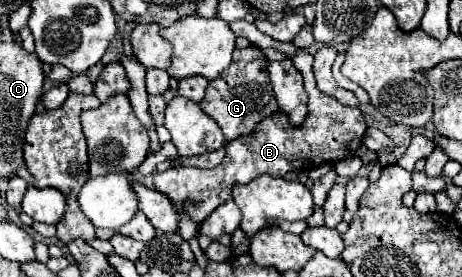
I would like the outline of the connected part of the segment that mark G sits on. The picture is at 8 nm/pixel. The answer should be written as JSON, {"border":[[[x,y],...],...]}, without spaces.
{"border":[[[256,46],[250,48],[236,48],[236,52],[232,54],[234,62],[228,70],[222,72],[222,76],[218,76],[216,80],[212,80],[206,88],[206,96],[200,102],[200,108],[216,120],[216,124],[222,128],[226,140],[234,140],[242,134],[248,134],[254,130],[254,126],[264,120],[266,116],[270,116],[272,112],[278,110],[276,104],[276,96],[270,88],[270,78],[268,78],[268,60],[264,58],[262,50]]]}

